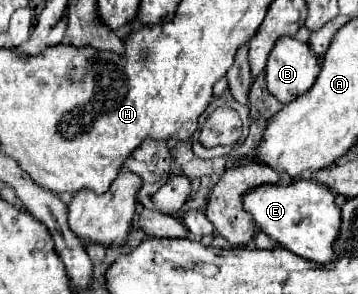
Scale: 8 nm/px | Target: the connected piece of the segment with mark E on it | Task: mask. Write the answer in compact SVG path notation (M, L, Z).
M297 179L291 185L277 187L257 187L257 191L245 195L245 209L249 209L257 227L287 251L315 263L331 263L337 259L333 243L341 229L341 205L329 187L315 179Z

